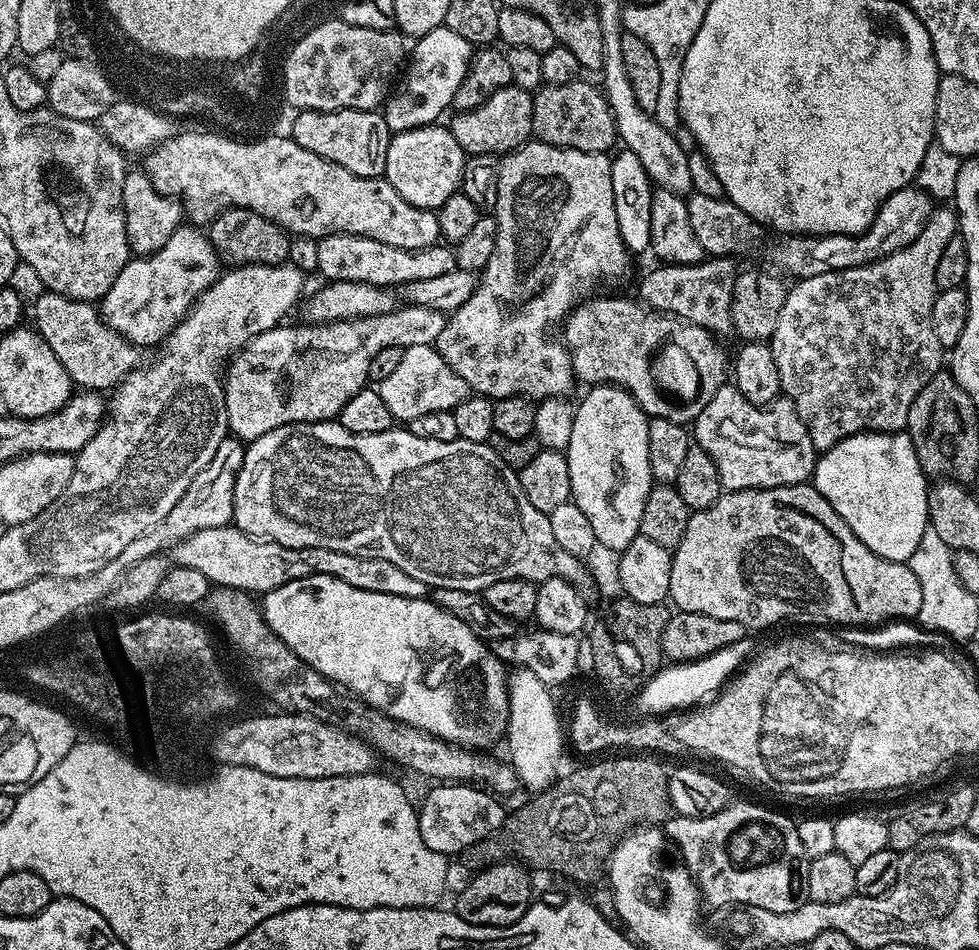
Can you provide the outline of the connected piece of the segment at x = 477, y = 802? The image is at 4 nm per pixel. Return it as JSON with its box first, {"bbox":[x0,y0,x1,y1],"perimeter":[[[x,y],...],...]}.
{"bbox":[419,782,506,857],"perimeter":[[[440,782],[428,792],[424,805],[419,805],[420,833],[422,842],[430,846],[430,850],[441,852],[443,856],[455,857],[466,846],[474,846],[486,834],[498,830],[506,815],[503,808],[491,791],[467,782]]]}

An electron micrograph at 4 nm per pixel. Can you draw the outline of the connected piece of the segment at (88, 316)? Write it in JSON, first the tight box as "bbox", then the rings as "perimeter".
{"bbox":[34,290,141,390],"perimeter":[[[44,290],[41,293],[36,300],[34,327],[46,346],[54,350],[54,358],[66,366],[66,374],[70,374],[73,385],[84,390],[112,390],[141,367],[141,349],[122,338],[122,334],[110,330],[95,303],[75,300],[60,292]]]}

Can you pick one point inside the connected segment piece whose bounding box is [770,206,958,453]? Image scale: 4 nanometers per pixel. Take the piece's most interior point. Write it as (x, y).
(854, 347)

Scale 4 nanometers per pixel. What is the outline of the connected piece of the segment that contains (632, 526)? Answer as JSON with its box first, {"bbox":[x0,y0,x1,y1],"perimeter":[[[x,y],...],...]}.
{"bbox":[566,384,654,552],"perimeter":[[[598,384],[587,389],[584,401],[576,404],[574,431],[566,449],[570,466],[571,503],[586,514],[601,549],[623,552],[640,535],[642,510],[654,486],[648,457],[650,417],[625,388]]]}

